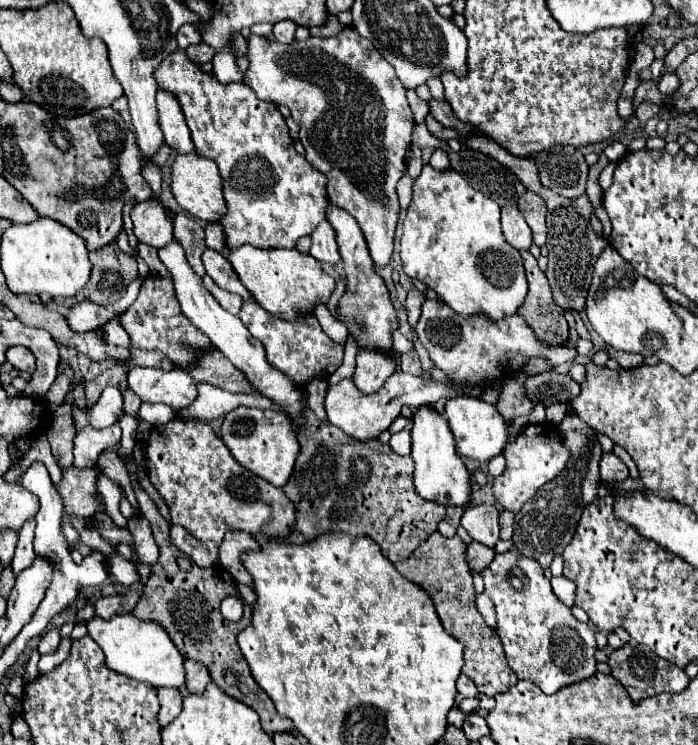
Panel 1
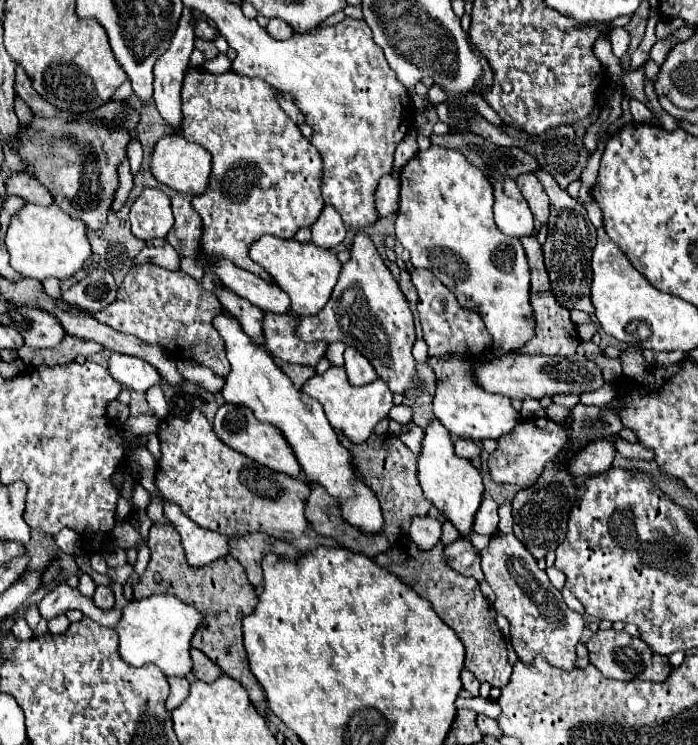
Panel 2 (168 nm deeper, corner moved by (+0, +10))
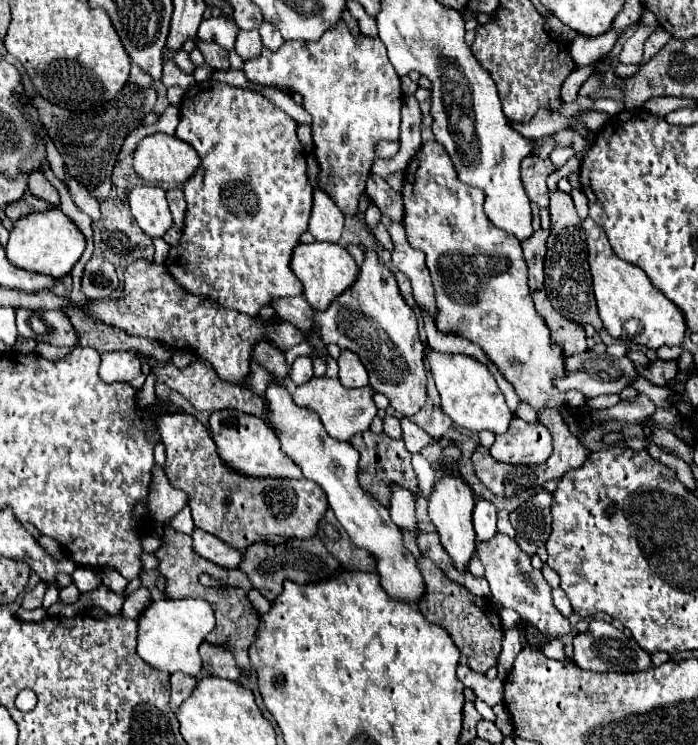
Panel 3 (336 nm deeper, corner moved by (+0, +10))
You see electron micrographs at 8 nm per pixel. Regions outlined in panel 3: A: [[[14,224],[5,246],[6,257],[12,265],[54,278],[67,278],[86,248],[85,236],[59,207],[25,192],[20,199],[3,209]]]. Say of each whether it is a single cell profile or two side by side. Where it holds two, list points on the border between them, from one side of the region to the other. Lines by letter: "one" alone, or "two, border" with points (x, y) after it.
A: two, border (55, 207), (27, 213), (13, 222)

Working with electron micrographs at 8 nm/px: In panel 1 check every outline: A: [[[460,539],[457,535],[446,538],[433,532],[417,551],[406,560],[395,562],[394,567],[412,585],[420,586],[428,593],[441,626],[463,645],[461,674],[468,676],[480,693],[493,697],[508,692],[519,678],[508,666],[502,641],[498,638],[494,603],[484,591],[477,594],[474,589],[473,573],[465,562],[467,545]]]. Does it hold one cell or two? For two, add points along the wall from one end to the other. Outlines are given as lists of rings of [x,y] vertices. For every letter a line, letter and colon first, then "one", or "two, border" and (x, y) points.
A: two, border (477, 594), (474, 600), (477, 611), (483, 617), (485, 623), (496, 633)

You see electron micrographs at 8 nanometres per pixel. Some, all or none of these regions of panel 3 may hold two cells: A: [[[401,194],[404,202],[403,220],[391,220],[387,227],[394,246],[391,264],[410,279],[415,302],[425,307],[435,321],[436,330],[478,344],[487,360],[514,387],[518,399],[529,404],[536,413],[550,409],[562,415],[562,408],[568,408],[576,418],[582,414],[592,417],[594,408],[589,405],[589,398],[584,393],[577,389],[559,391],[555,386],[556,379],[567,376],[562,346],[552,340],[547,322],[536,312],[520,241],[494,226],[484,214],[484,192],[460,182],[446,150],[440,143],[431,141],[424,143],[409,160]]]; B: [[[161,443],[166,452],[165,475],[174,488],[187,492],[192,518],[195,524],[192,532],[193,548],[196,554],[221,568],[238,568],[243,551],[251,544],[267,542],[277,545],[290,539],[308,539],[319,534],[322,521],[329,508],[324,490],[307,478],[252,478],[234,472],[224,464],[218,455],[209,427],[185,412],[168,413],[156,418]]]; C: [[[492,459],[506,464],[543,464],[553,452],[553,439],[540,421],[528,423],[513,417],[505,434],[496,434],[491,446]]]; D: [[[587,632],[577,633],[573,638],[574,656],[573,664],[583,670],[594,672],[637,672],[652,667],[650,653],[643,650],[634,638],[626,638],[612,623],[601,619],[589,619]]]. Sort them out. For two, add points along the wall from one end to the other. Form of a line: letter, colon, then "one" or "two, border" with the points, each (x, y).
A: two, border (403, 220), (408, 242), (424, 253), (433, 288), (435, 319)
B: two, border (195, 527), (204, 529), (212, 535), (219, 537), (228, 545), (242, 551)
C: one
D: one

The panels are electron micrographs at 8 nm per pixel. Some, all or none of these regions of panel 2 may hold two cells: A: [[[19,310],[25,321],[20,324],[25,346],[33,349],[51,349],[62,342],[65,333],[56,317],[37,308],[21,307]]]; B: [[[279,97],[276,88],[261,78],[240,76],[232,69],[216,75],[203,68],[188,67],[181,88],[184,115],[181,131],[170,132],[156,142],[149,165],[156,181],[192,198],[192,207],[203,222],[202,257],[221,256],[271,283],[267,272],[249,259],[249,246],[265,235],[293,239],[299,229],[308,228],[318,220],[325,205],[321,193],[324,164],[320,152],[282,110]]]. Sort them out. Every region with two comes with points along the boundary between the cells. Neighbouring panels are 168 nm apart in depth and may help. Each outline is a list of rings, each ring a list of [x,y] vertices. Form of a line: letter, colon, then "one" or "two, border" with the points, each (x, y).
A: one
B: two, border (181, 131), (186, 139), (197, 142), (211, 156), (207, 186), (192, 198)

